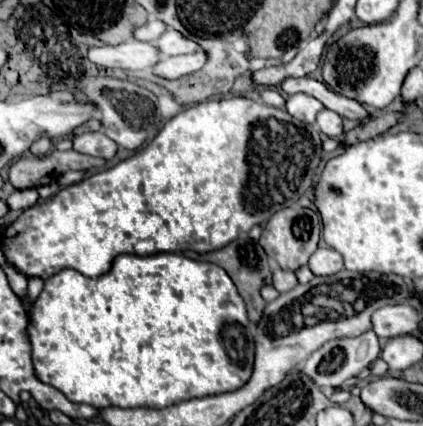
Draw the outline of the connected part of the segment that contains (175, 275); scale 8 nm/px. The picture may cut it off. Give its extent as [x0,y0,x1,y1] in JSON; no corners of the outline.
[26,252,254,408]

